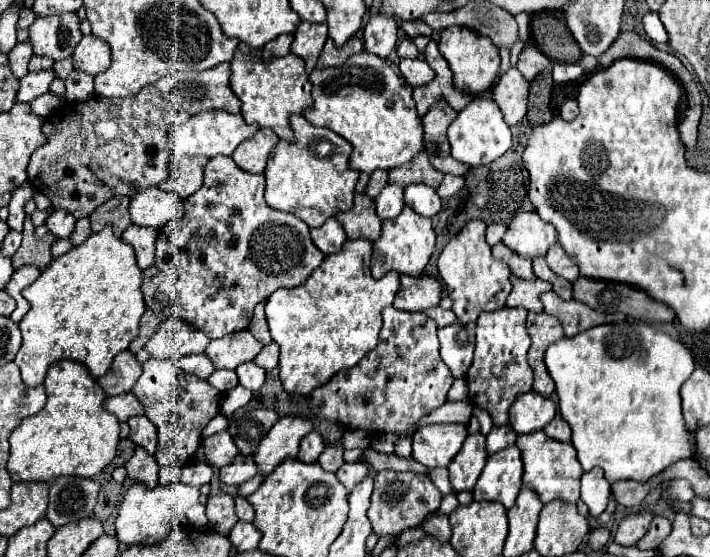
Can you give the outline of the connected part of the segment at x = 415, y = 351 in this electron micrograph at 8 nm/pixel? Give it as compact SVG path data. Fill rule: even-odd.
M390 307L382 309L382 331L380 341L374 351L370 351L358 365L350 369L342 369L328 381L326 385L318 387L312 393L312 409L324 419L338 421L348 429L366 429L372 435L380 433L404 433L414 423L418 423L420 417L428 415L432 409L440 407L446 401L446 393L454 381L450 369L444 365L438 353L438 337L436 337L436 323L426 317L426 313L410 313Z

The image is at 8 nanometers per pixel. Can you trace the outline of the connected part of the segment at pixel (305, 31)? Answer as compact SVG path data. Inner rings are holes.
M308 21L298 23L290 49L292 49L292 53L296 53L298 57L304 59L306 73L310 73L316 67L326 39L328 39L326 23L320 23L320 25L308 23Z

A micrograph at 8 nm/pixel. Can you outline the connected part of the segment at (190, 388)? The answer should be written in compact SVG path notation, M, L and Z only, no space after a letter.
M148 359L142 365L142 375L138 377L132 393L140 399L146 409L146 417L158 429L158 449L154 457L160 467L188 463L198 449L202 429L220 413L220 391L208 381L182 371L170 359Z

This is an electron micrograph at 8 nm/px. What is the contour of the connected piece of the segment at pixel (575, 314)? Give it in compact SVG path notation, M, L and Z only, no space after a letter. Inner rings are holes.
M546 291L540 295L540 301L544 305L544 311L558 317L558 321L564 327L564 333L568 337L574 337L580 331L586 331L594 325L602 325L602 323L610 323L616 319L622 319L620 315L606 315L606 313L598 313L596 309L576 301L576 299L562 299L556 297L554 291Z

